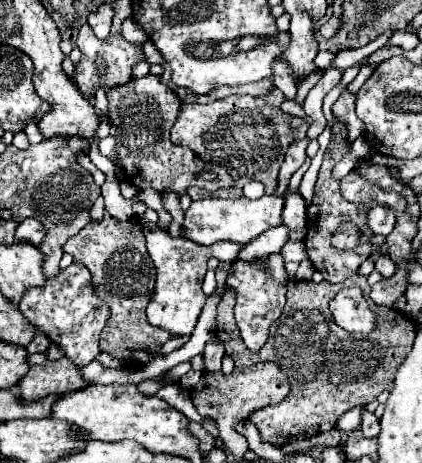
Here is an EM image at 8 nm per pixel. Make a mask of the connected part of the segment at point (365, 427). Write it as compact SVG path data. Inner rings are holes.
M362 409L362 421L360 421L360 429L366 437L376 437L380 433L380 421L374 413Z

